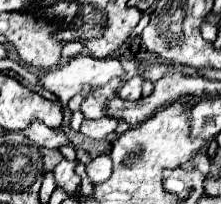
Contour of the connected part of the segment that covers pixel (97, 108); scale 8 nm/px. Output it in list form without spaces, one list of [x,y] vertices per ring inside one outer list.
[[[119,79],[115,81],[109,81],[105,87],[97,87],[97,89],[91,89],[89,95],[83,99],[79,111],[83,113],[85,119],[99,119],[103,117],[103,101],[115,97],[119,91]]]

